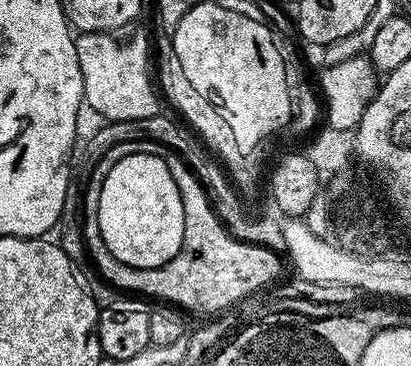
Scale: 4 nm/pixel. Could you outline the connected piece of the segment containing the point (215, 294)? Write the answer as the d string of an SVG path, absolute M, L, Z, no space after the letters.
M167 149L167 157L170 157L171 169L182 189L182 198L185 198L186 242L182 254L166 269L139 272L114 261L114 257L107 254L98 238L85 238L85 247L97 273L119 291L133 292L147 299L158 298L154 300L161 300L186 312L195 310L198 314L210 314L206 316L221 315L218 314L221 310L236 305L241 298L246 298L265 286L273 287L283 277L279 251L235 238L215 214L215 207L207 191L190 166L172 149Z

